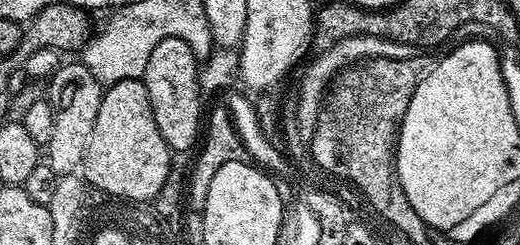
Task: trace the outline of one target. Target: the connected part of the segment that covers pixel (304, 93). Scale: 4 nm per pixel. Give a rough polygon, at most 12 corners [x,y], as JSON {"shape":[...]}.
{"shape":[[343,37],[308,60],[297,91],[297,135],[311,141],[321,100],[341,68],[407,61],[409,43]]}

